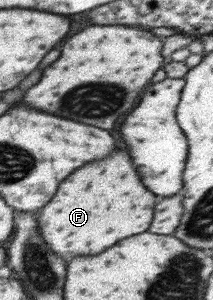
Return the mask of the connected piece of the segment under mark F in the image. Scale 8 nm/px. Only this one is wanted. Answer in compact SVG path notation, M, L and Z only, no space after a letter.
M121 149L121 151L115 151L113 155L109 155L109 159L101 159L97 163L87 163L79 171L73 171L73 175L69 175L69 179L63 179L59 183L57 193L47 203L47 207L43 206L38 211L37 229L39 229L39 235L41 235L43 243L47 245L47 249L61 259L97 255L125 237L147 231L156 202L155 195L145 191L145 187L141 187L141 181L137 179L137 173L131 165L129 155L125 153L125 149Z

